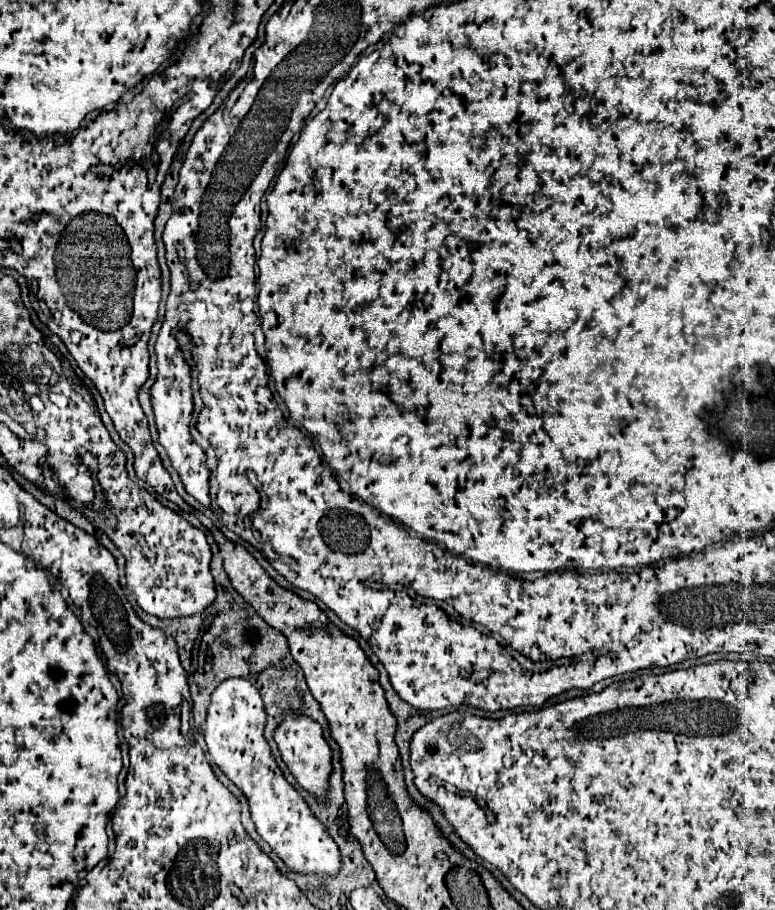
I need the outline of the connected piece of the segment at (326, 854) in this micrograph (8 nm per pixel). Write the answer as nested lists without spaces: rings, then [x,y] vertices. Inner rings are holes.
[[[227,679],[223,681],[216,689],[213,691],[211,695],[211,704],[209,705],[207,711],[207,725],[205,725],[205,743],[207,743],[207,747],[209,747],[209,753],[211,753],[211,757],[213,757],[213,761],[215,761],[215,765],[227,775],[227,779],[231,781],[231,783],[235,783],[241,791],[243,791],[243,795],[245,795],[245,799],[247,799],[247,803],[249,803],[249,811],[251,811],[251,819],[253,819],[253,823],[255,823],[255,827],[257,827],[257,833],[261,835],[261,839],[263,841],[267,841],[269,845],[271,845],[271,849],[285,861],[285,865],[291,869],[291,871],[295,871],[295,873],[303,873],[303,875],[319,875],[319,877],[335,877],[339,871],[341,871],[341,851],[339,851],[339,847],[337,847],[337,843],[333,841],[333,837],[329,835],[329,829],[313,815],[313,811],[309,809],[309,805],[307,805],[307,801],[295,791],[295,787],[285,779],[285,775],[283,775],[283,771],[279,769],[279,765],[277,765],[277,761],[275,761],[275,757],[273,757],[273,753],[271,753],[271,747],[269,747],[269,743],[267,743],[267,739],[265,739],[265,735],[263,735],[263,731],[265,731],[265,717],[267,717],[267,713],[265,713],[265,709],[263,709],[263,699],[259,697],[259,693],[257,693],[257,689],[247,681],[247,679]]]

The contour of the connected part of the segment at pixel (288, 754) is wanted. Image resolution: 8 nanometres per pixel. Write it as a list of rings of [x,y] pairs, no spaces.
[[[287,711],[285,713],[285,721],[275,731],[275,741],[279,745],[283,761],[287,763],[287,767],[295,775],[297,783],[303,789],[307,789],[309,793],[313,793],[315,797],[325,797],[327,779],[331,775],[331,749],[329,749],[329,745],[323,739],[323,731],[321,731],[319,723],[315,723],[309,717],[295,715],[295,713]]]

